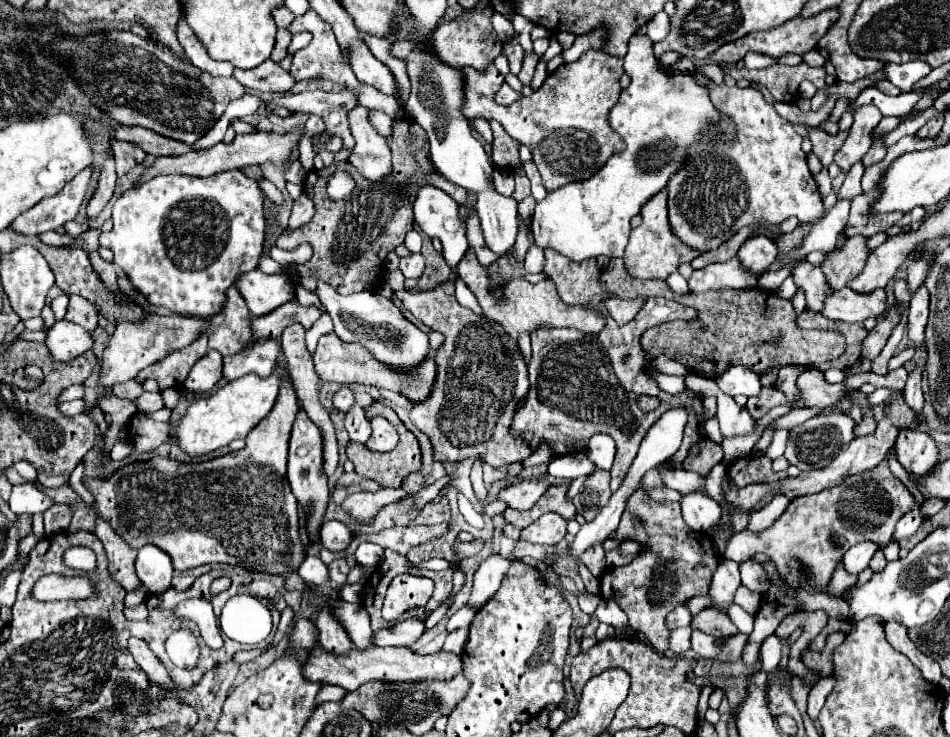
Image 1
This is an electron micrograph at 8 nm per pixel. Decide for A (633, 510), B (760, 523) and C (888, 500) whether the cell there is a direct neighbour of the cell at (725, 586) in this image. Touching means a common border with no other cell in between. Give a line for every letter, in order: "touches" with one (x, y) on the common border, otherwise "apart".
A: touches (713, 575)
B: apart
C: touches (730, 559)

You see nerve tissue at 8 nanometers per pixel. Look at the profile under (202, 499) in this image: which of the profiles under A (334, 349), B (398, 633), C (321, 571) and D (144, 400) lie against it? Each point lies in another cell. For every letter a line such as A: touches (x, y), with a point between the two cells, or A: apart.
A: apart
B: touches (372, 639)
C: touches (299, 573)
D: apart

